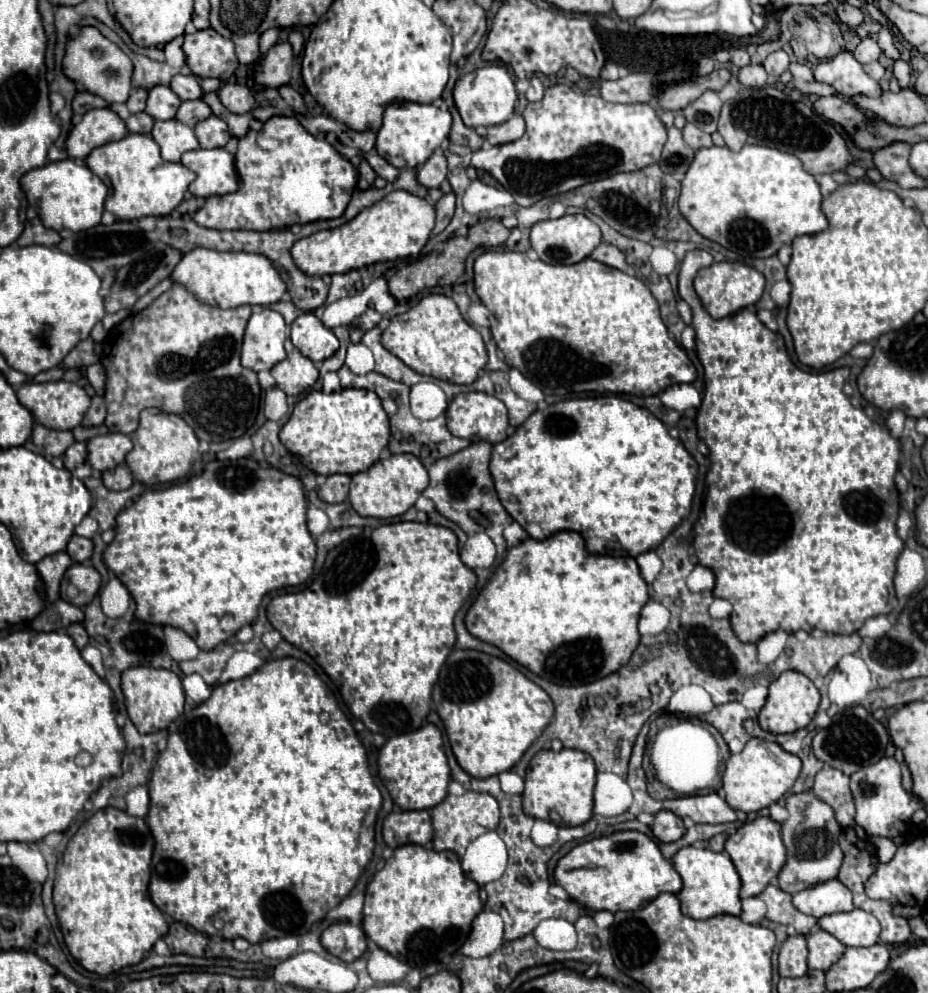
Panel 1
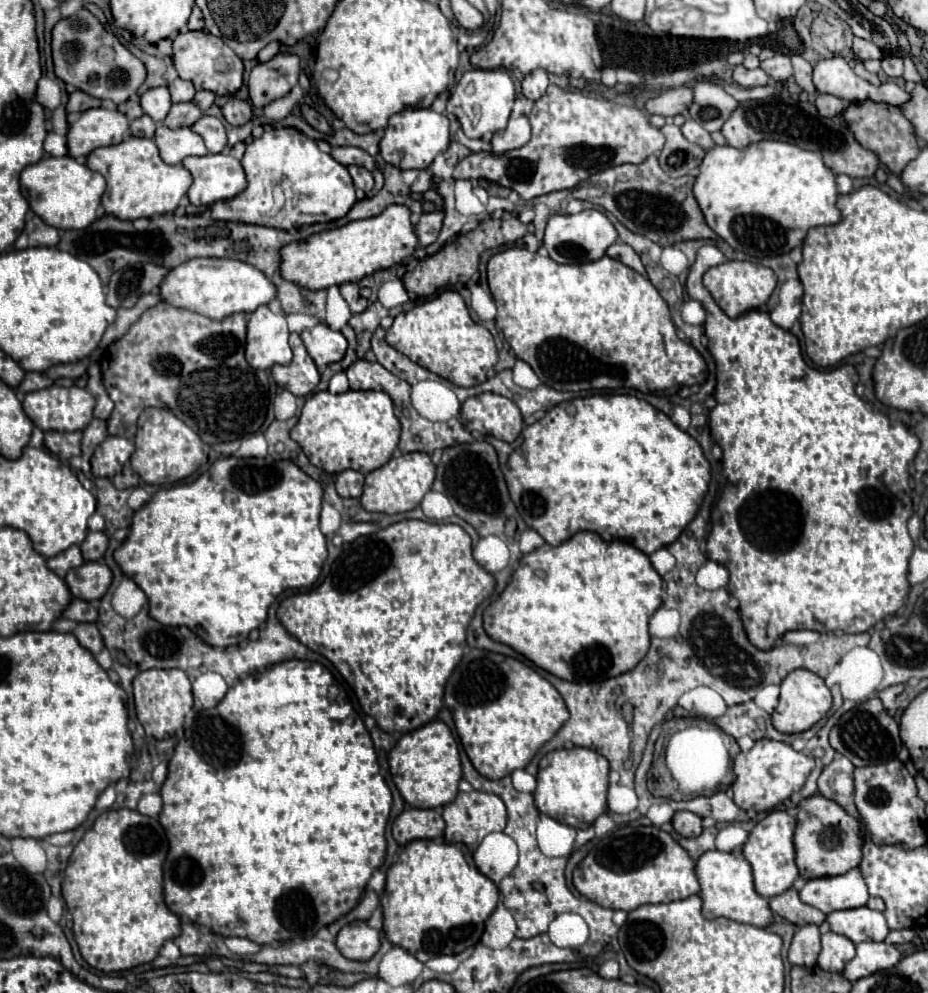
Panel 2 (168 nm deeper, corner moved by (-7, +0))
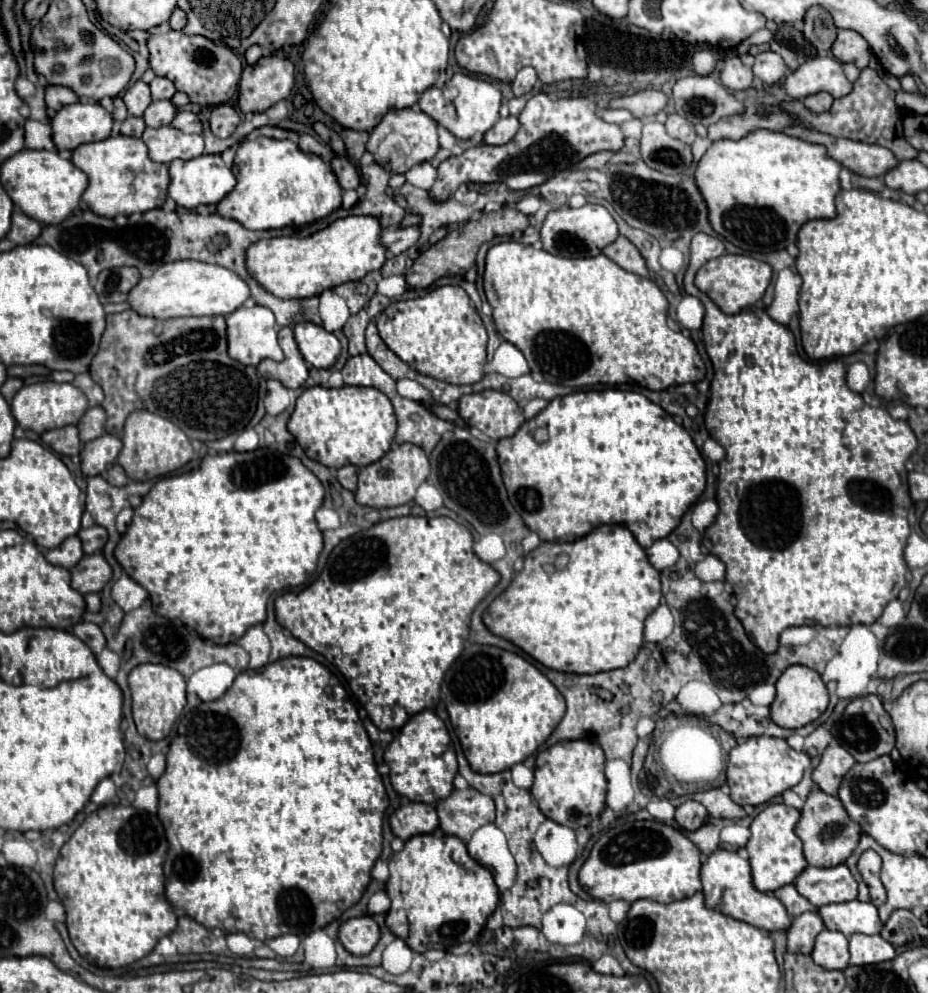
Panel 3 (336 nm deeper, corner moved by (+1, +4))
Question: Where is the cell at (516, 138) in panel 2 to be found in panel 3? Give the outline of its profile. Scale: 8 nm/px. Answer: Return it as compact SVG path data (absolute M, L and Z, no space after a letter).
M509 115L505 119L499 119L487 133L485 133L485 143L487 145L505 145L515 137L519 131L519 119L515 115Z

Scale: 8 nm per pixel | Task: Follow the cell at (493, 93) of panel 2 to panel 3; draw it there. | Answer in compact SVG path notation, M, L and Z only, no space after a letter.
M457 73L457 83L449 81L439 97L435 97L435 87L427 89L419 99L419 107L423 113L433 117L439 125L449 129L455 137L469 139L475 133L485 133L499 119L501 89L493 81L477 79L477 77L471 77L467 73Z

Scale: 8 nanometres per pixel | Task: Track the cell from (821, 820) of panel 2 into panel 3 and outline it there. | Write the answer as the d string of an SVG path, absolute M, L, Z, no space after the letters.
M823 791L809 793L801 809L801 819L795 827L795 833L799 833L799 839L803 841L803 855L813 867L835 867L845 863L847 857L855 851L855 845L859 845L861 837L859 823L851 821L847 811L843 809L843 803L837 797L831 797Z

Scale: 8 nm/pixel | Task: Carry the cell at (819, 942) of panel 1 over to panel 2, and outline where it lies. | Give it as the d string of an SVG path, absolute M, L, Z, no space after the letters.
M829 931L829 933L821 935L821 945L823 945L823 949L817 959L817 965L821 969L841 973L845 969L845 965L855 957L853 941L839 933Z

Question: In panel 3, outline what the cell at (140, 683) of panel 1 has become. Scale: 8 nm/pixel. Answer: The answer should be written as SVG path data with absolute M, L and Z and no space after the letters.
M143 663L137 665L129 673L129 689L133 697L133 719L137 725L139 735L159 741L169 735L175 719L181 715L185 707L185 679L177 669L171 669L167 665L155 665L155 663Z

